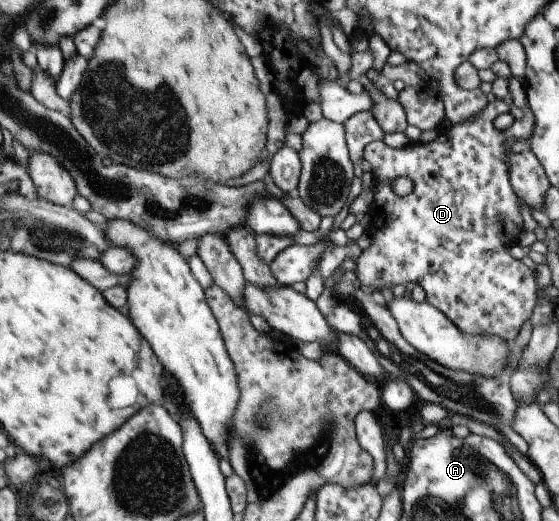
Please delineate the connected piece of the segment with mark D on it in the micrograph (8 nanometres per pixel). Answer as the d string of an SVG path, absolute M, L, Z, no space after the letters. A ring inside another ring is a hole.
M495 99L493 102L488 102L485 108L476 114L476 117L466 123L457 123L451 125L448 131L440 132L437 137L428 143L409 143L402 148L396 149L388 147L382 141L373 141L364 150L365 166L370 170L373 176L372 201L370 202L370 229L368 233L371 234L370 245L362 251L357 258L357 266L353 271L352 276L357 277L363 286L371 286L375 291L381 291L383 287L395 286L395 284L405 285L406 282L413 282L418 284L425 293L425 301L427 304L434 306L440 310L461 332L467 335L495 335L500 339L511 343L517 333L521 324L529 319L532 313L533 305L536 303L535 298L539 291L536 286L533 270L523 265L520 261L512 258L507 254L507 248L517 243L519 234L523 230L521 216L519 215L519 202L516 194L512 191L508 175L506 174L506 164L504 160L511 154L509 152L511 143L514 140L525 139L529 140L532 128L534 127L534 116L531 111L526 108L520 110L515 105L507 105L502 99ZM510 113L512 116L512 123L507 129L498 131L492 127L492 119L499 114ZM399 176L405 176L412 182L412 189L409 194L404 197L398 197L393 193L390 183Z

